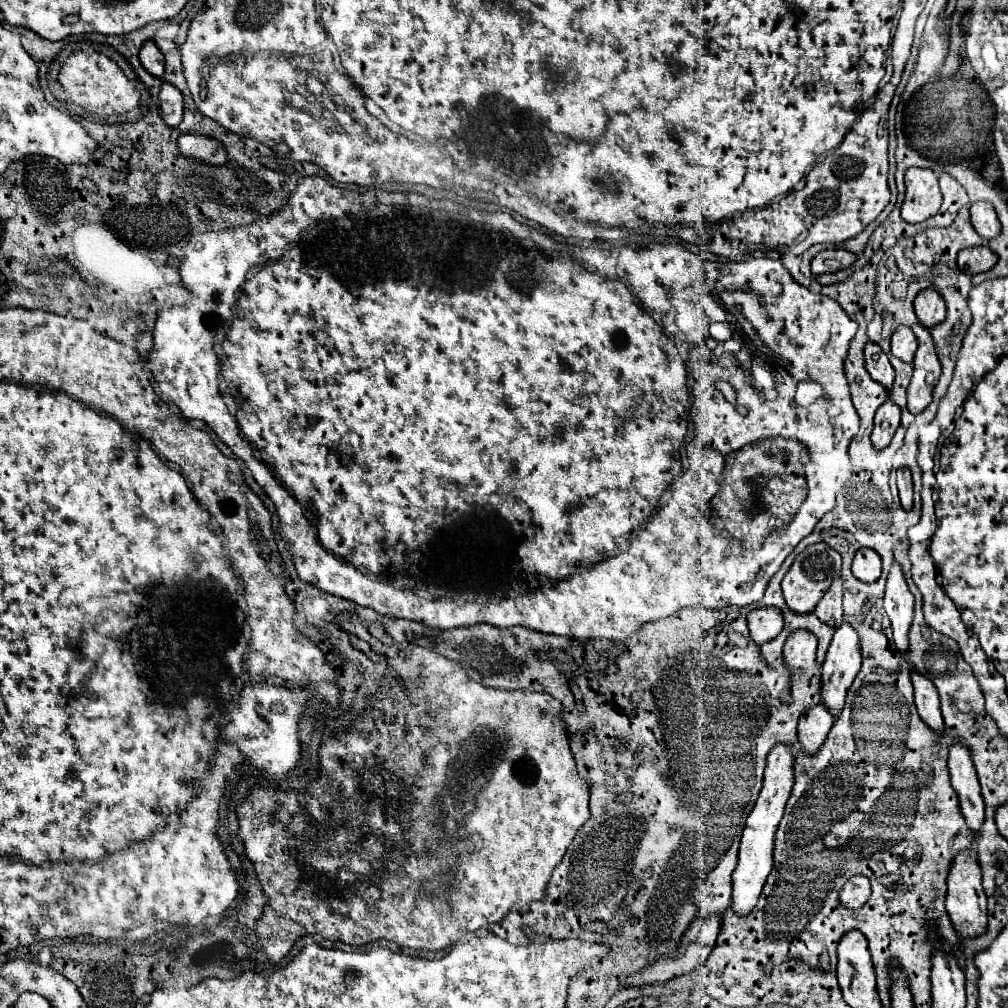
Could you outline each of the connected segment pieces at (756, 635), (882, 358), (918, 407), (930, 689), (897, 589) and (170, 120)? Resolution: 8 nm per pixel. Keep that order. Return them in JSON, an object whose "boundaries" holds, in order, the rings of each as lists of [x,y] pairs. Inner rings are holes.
{"boundaries":[[[[778,607],[752,609],[748,613],[748,627],[750,627],[752,639],[758,645],[762,645],[762,643],[774,639],[782,631],[782,627],[784,627],[782,611],[778,611]]],[[[868,343],[864,349],[864,357],[866,357],[866,369],[872,375],[872,379],[890,389],[894,383],[894,369],[888,361],[888,355],[878,345]]],[[[916,323],[912,331],[916,333],[920,345],[914,357],[914,377],[908,387],[908,411],[916,415],[930,405],[932,391],[940,379],[942,365],[938,361],[930,331],[922,323]]],[[[914,669],[910,675],[912,675],[912,685],[914,685],[914,703],[918,707],[922,721],[926,721],[926,725],[934,727],[934,731],[942,731],[944,721],[942,721],[942,713],[940,713],[940,697],[938,697],[934,683],[930,679],[926,679],[924,675],[916,673]]],[[[898,563],[892,565],[886,581],[886,595],[884,595],[884,611],[890,617],[896,647],[906,653],[908,651],[908,629],[914,615],[914,595],[908,589],[904,571]]],[[[164,83],[160,91],[160,115],[166,121],[166,125],[176,127],[182,121],[182,111],[184,111],[184,97],[178,91],[178,87]]]]}

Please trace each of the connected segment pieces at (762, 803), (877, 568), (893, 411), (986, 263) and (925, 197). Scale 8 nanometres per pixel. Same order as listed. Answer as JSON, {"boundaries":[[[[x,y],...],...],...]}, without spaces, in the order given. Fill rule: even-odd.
{"boundaries":[[[[776,743],[772,747],[772,751],[768,753],[766,759],[766,769],[764,769],[764,785],[762,791],[756,799],[756,805],[750,813],[750,817],[746,819],[746,827],[742,833],[742,843],[740,843],[740,853],[738,853],[738,867],[732,875],[732,883],[734,883],[734,891],[732,891],[732,907],[734,911],[738,911],[740,915],[748,915],[760,893],[762,887],[772,871],[772,851],[774,851],[774,833],[780,825],[780,819],[784,815],[784,807],[786,801],[792,793],[794,787],[794,751],[790,743]]],[[[862,547],[856,551],[854,561],[852,561],[852,573],[864,581],[864,583],[874,583],[880,577],[882,571],[882,563],[880,563],[880,555],[876,551],[872,551],[870,547]]],[[[882,403],[876,411],[874,423],[876,425],[872,431],[872,443],[876,449],[884,449],[892,441],[900,425],[900,407],[896,403]]],[[[986,245],[962,249],[958,253],[958,269],[970,277],[976,273],[984,273],[984,271],[992,269],[996,265],[996,261],[998,261],[998,255]]],[[[912,167],[906,171],[906,199],[902,203],[902,217],[908,223],[922,223],[936,215],[942,205],[938,177],[932,169]]]]}

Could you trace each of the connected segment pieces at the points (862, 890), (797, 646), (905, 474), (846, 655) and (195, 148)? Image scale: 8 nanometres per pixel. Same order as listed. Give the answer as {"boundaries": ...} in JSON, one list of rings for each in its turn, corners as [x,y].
{"boundaries":[[[[862,875],[852,877],[852,879],[844,885],[842,895],[840,895],[842,905],[844,905],[844,907],[850,907],[850,909],[862,907],[862,905],[868,901],[868,897],[870,897],[870,881],[868,881],[866,877],[862,877]]],[[[796,629],[790,633],[784,645],[784,659],[790,671],[794,669],[810,669],[816,663],[816,647],[818,639],[804,629]]],[[[908,467],[898,469],[898,491],[900,491],[900,501],[904,509],[912,507],[912,473]]],[[[842,621],[838,631],[834,633],[826,661],[822,665],[822,703],[830,709],[834,717],[840,715],[844,707],[844,697],[860,671],[862,651],[858,633],[852,629],[850,623]]],[[[182,133],[178,137],[178,145],[186,157],[196,157],[212,165],[222,165],[228,161],[226,147],[220,141],[200,133]]]]}

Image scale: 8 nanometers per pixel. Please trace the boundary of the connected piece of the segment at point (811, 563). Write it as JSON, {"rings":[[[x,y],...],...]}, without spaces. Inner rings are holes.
{"rings":[[[826,543],[808,545],[794,559],[790,571],[784,575],[784,581],[782,581],[782,591],[788,607],[794,609],[796,613],[810,613],[816,607],[816,603],[822,599],[822,595],[828,591],[830,583],[840,575],[840,569],[842,569],[842,557],[836,549],[832,549]]]}

